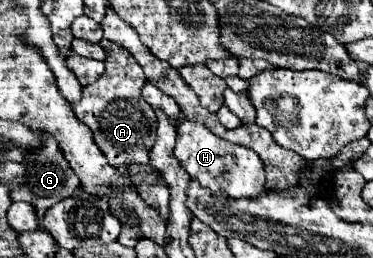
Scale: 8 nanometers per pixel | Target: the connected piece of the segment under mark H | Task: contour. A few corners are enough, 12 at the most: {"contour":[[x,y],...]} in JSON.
{"contour":[[178,123],[174,155],[192,179],[232,199],[266,191],[252,149],[202,123]]}

